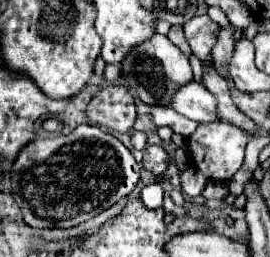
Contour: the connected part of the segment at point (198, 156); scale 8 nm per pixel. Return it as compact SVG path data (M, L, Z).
M201 124L195 134L187 138L187 148L189 148L189 158L191 166L195 166L199 172L207 176L207 180L213 182L229 182L233 174L241 168L243 156L245 156L245 146L253 140L253 134L247 134L231 124Z

